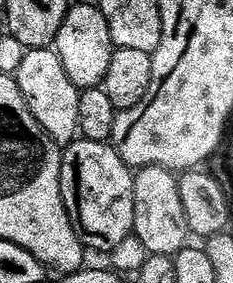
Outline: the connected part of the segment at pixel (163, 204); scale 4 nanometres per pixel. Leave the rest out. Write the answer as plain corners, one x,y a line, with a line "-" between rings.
149,166
134,176
134,232
133,237
144,244
147,255
173,259
186,247
192,235
188,228
188,216
184,216
184,203
180,201
179,175
163,166

